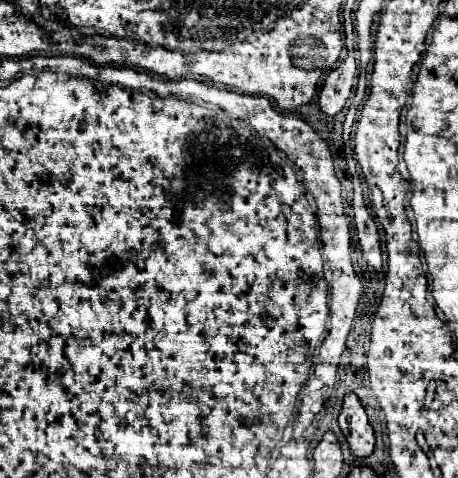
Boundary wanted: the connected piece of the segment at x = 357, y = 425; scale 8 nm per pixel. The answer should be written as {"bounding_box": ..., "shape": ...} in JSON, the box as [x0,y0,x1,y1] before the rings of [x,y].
{"bounding_box":[339,392,375,456],"shape":[[[353,392],[345,394],[343,400],[343,410],[339,416],[339,426],[351,446],[351,452],[355,456],[369,456],[373,452],[375,446],[375,436],[373,436],[373,428],[367,420],[365,408],[361,406],[359,398]]]}

